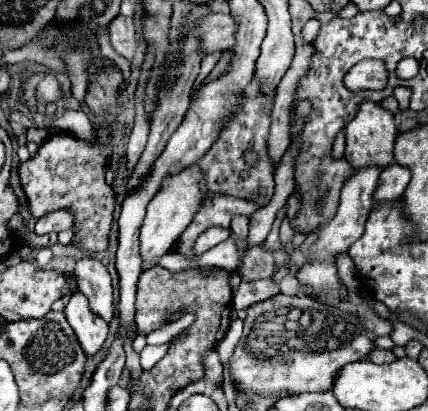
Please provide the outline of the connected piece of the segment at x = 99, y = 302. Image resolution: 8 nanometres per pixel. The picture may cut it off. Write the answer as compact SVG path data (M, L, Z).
M79 258L75 264L77 288L89 298L91 308L103 320L113 318L113 288L107 268L97 258Z

